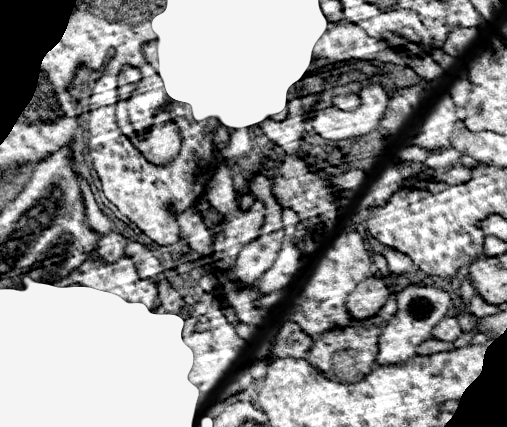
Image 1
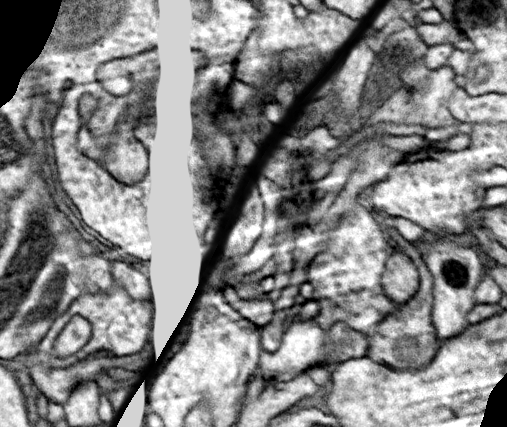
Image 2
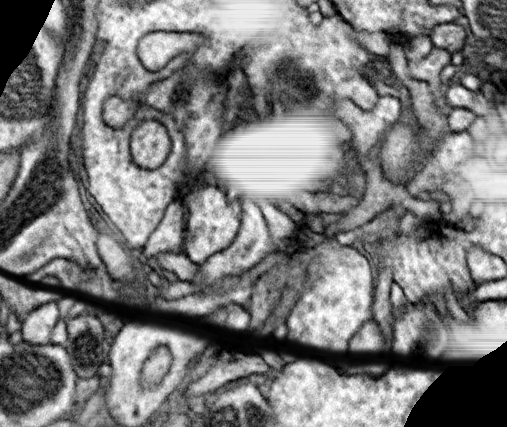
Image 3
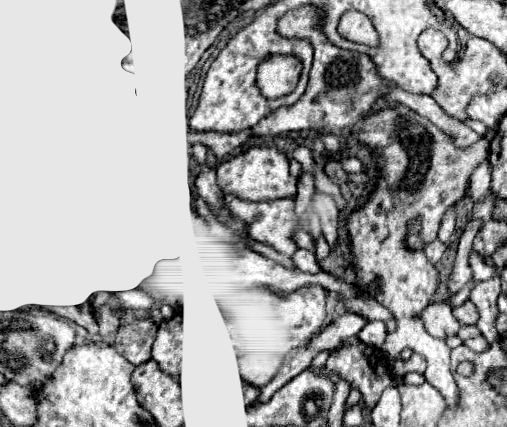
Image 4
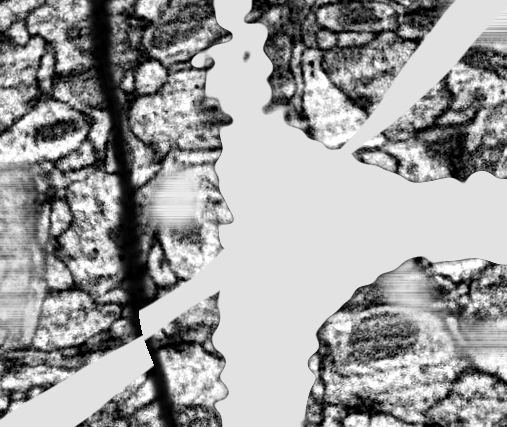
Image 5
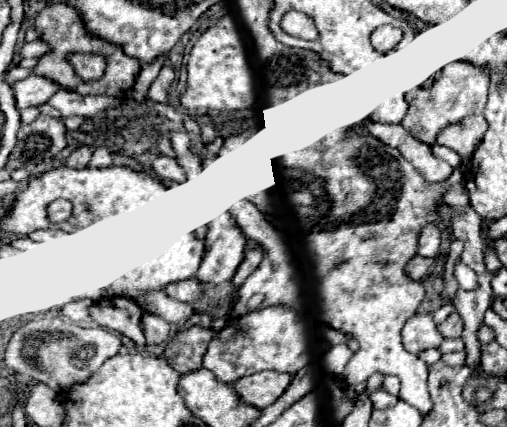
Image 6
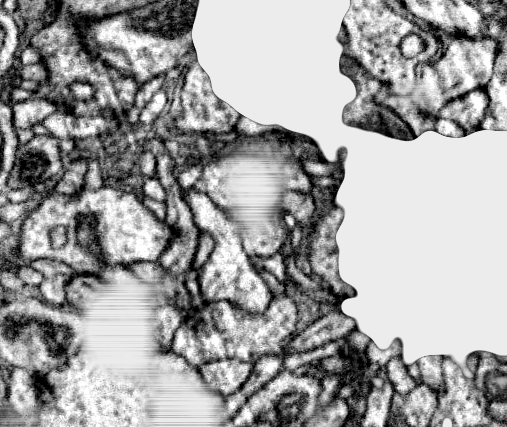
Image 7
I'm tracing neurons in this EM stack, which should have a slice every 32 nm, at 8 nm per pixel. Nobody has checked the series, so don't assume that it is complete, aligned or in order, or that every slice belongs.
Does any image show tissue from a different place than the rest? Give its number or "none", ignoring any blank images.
5

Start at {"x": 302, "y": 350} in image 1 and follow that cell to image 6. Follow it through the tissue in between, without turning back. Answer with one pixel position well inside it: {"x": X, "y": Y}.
{"x": 184, "y": 352}

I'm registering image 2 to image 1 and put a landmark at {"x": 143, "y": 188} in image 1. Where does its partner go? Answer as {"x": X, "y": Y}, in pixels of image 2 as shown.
{"x": 118, "y": 207}

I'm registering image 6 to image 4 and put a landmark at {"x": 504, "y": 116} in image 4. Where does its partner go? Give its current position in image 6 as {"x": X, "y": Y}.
{"x": 480, "y": 145}

